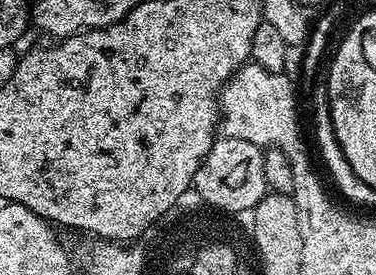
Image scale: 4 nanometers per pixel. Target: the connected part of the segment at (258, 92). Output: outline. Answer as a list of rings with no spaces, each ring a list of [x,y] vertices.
[[[248,61],[247,65],[236,70],[223,85],[219,93],[218,129],[224,138],[249,140],[260,148],[274,148],[285,152],[289,164],[293,164],[293,195],[297,214],[339,214],[342,205],[331,202],[323,191],[315,170],[311,167],[311,158],[307,155],[307,146],[299,135],[299,110],[295,107],[295,82],[278,70],[266,70],[257,63]]]

